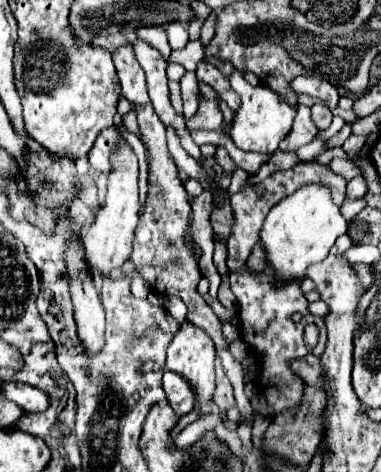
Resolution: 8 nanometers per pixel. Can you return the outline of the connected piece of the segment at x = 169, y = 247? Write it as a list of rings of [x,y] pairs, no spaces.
[[[130,43],[120,45],[114,49],[112,53],[112,61],[116,65],[118,71],[118,79],[122,85],[122,95],[130,101],[134,101],[136,105],[142,105],[142,109],[138,109],[136,117],[138,117],[138,133],[140,133],[140,141],[144,143],[146,155],[148,155],[148,199],[144,205],[144,211],[140,215],[138,227],[136,227],[136,237],[134,237],[134,249],[128,257],[128,261],[134,263],[136,273],[144,279],[144,283],[148,285],[148,289],[156,295],[162,297],[180,297],[186,307],[188,307],[188,315],[186,319],[192,325],[200,325],[206,333],[210,333],[214,345],[216,345],[216,355],[222,361],[222,367],[234,387],[234,397],[236,397],[236,405],[242,413],[242,419],[246,419],[248,425],[240,427],[237,430],[238,436],[242,441],[243,448],[246,450],[254,450],[252,442],[252,407],[248,397],[244,395],[244,373],[240,363],[232,357],[228,341],[222,335],[222,323],[220,319],[214,315],[214,311],[208,307],[208,303],[198,295],[196,285],[202,277],[200,267],[198,267],[198,257],[194,255],[192,247],[186,243],[186,235],[188,235],[188,223],[190,223],[190,203],[188,203],[188,193],[182,185],[180,179],[180,171],[166,147],[166,135],[164,135],[164,123],[158,119],[158,115],[152,109],[152,103],[148,99],[148,91],[146,91],[146,77],[142,67],[136,61],[134,49]]]

